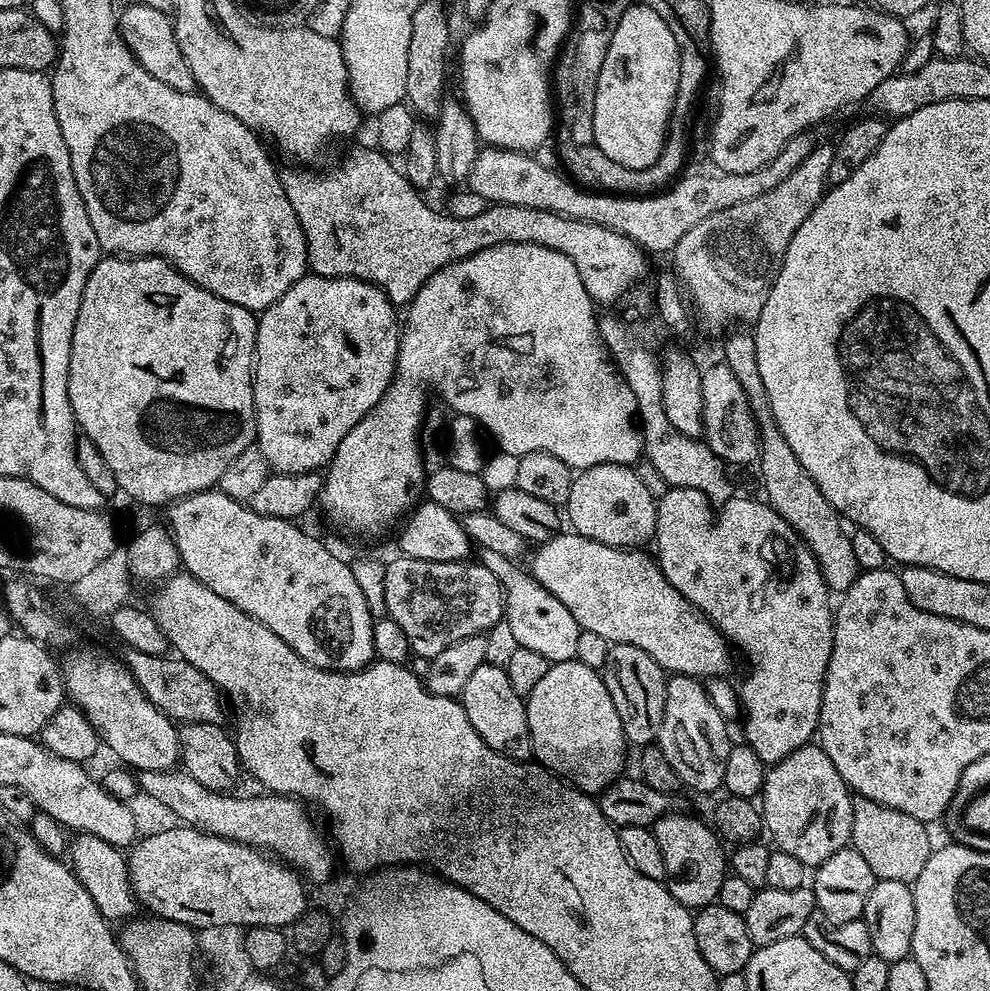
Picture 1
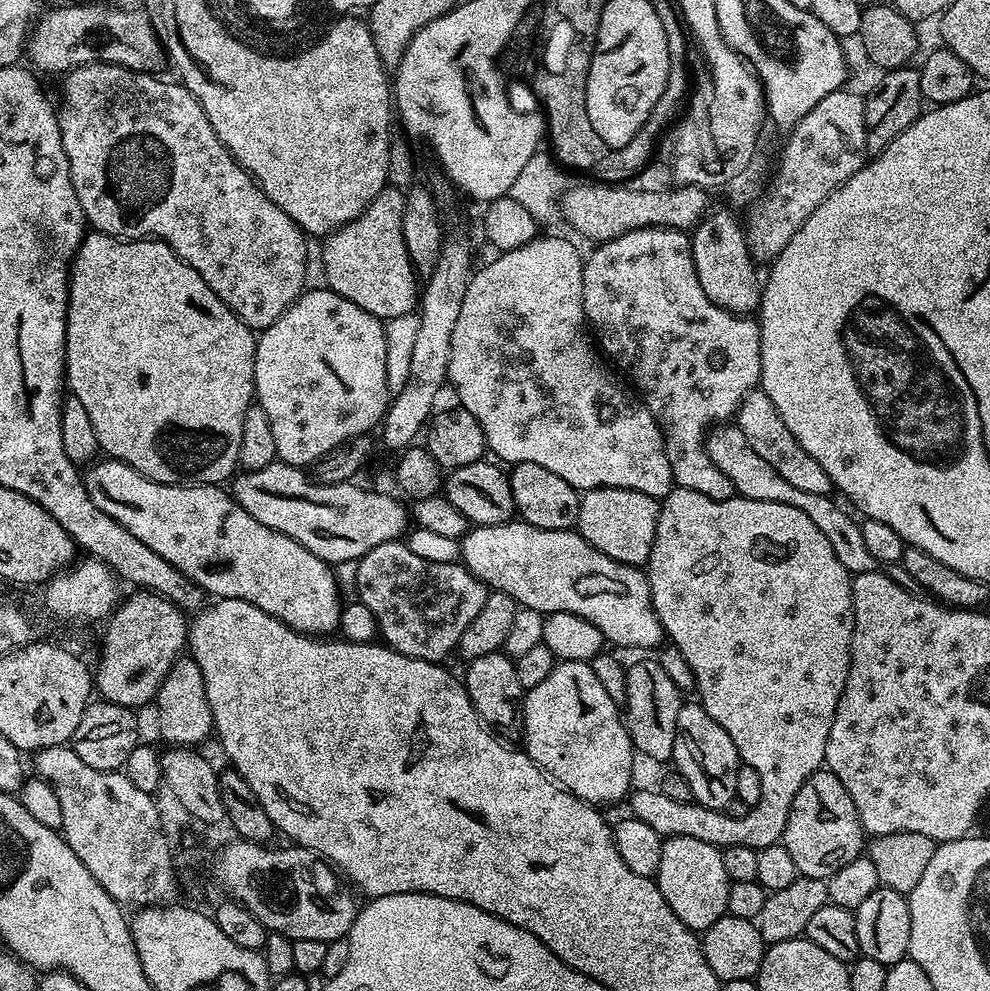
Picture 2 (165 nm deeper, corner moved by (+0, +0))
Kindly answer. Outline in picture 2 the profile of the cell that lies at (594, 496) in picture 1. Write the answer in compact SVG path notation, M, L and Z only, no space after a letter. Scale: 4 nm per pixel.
M590 488L581 495L575 531L594 550L633 566L647 565L654 546L654 530L658 526L660 506L657 497L625 488Z

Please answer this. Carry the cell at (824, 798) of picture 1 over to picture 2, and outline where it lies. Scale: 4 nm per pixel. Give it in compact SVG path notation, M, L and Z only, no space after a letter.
M830 771L815 772L794 794L794 802L786 818L783 844L794 857L794 866L798 866L801 876L818 878L827 882L846 862L862 855L866 848L866 833L846 794L846 786Z

